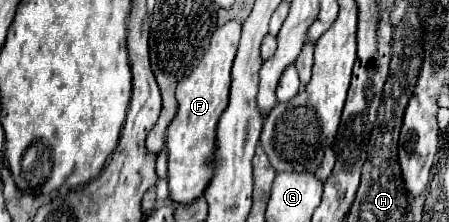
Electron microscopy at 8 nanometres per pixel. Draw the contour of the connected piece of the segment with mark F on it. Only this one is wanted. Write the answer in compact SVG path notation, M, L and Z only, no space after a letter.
M232 19L226 25L218 27L212 33L210 39L210 47L206 49L202 61L198 63L198 67L190 73L190 77L184 77L178 87L176 87L176 101L178 101L178 113L172 119L172 123L168 125L168 133L166 133L166 149L168 149L168 185L170 185L170 199L174 203L182 203L188 205L192 203L196 197L200 197L210 181L210 175L214 173L214 161L216 161L216 125L220 119L220 113L226 109L228 105L228 97L230 97L230 67L236 55L236 47L238 47L238 39L240 39L240 29L242 29L242 21Z

